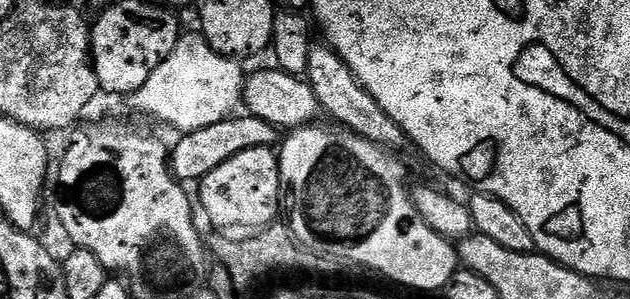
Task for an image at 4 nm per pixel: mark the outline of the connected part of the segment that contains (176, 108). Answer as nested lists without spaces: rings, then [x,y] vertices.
[[[200,34],[182,35],[181,41],[177,43],[175,50],[171,50],[171,54],[167,54],[159,70],[155,70],[155,74],[151,74],[151,78],[147,78],[147,82],[143,82],[143,86],[139,86],[139,90],[133,93],[131,103],[139,111],[178,128],[178,133],[181,134],[203,130],[203,126],[215,126],[215,122],[223,122],[234,115],[242,103],[247,72],[246,69],[241,69],[241,64],[240,59],[216,52]]]

